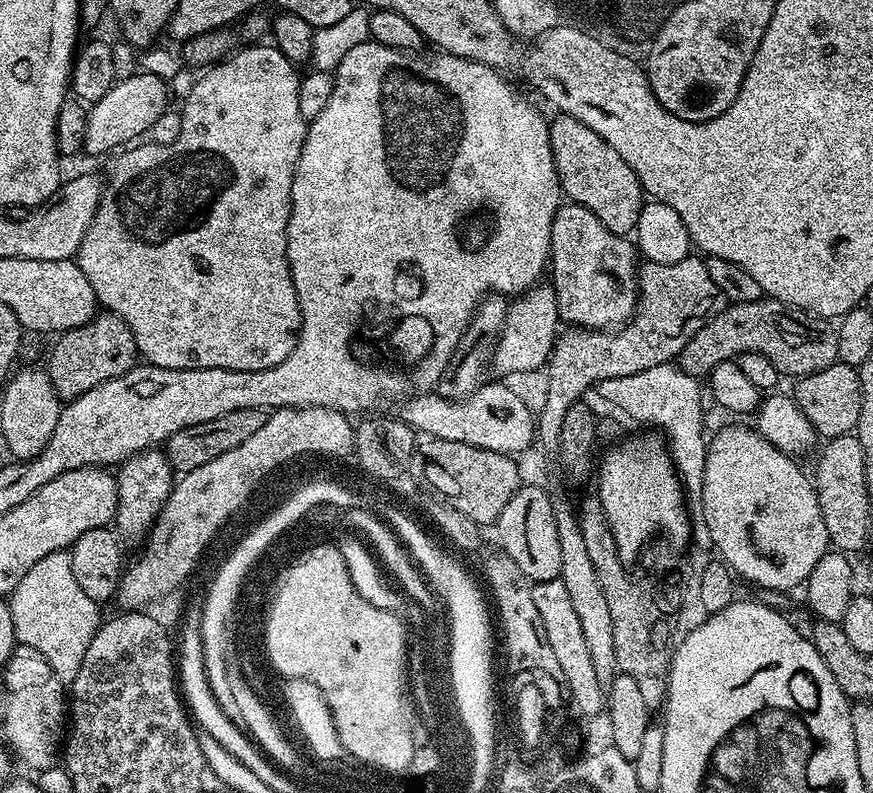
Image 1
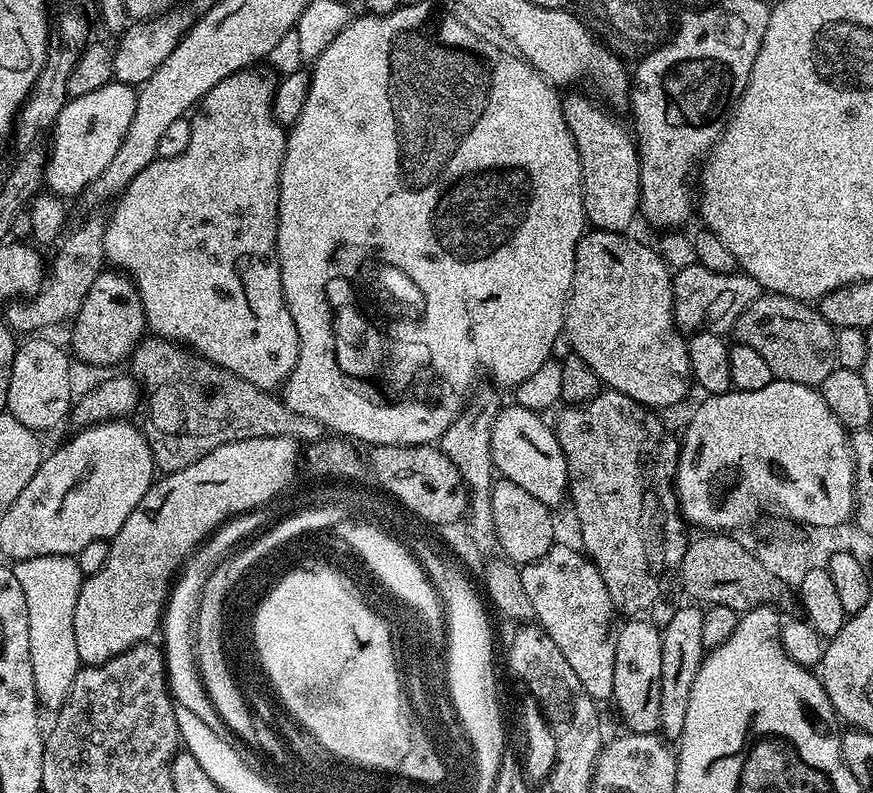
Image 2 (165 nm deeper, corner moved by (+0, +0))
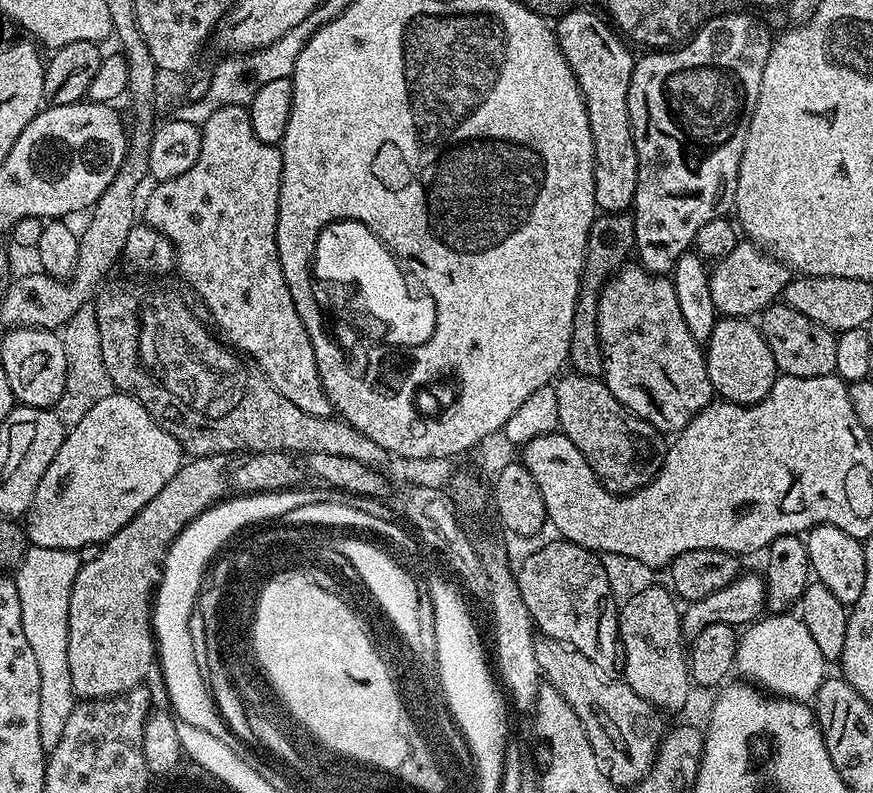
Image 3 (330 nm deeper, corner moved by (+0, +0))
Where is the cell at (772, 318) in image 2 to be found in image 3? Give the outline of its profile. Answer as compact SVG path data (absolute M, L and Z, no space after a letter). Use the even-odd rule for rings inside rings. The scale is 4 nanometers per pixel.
M777 302L759 313L758 327L762 338L766 338L766 346L770 346L770 354L774 354L777 373L794 378L818 378L835 373L837 333L818 326L818 322L810 322L806 314L798 314L789 304Z

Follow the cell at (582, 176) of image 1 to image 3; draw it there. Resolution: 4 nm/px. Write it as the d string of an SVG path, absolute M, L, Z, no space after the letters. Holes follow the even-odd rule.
M579 8L559 17L555 21L554 31L558 46L568 59L568 65L582 90L590 130L594 134L596 207L604 214L627 213L633 207L632 199L638 182L638 150L634 146L628 109L630 78L636 60L625 37L605 17L604 20L596 10Z

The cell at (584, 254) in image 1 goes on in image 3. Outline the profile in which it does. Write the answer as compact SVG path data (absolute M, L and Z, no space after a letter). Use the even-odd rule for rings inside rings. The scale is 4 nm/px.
M639 266L621 268L600 292L598 334L604 347L604 385L622 406L650 422L660 433L678 434L707 404L713 403L712 383L704 361L705 349L686 327L686 318L682 318L682 310L678 310L678 294L667 275L656 276Z

